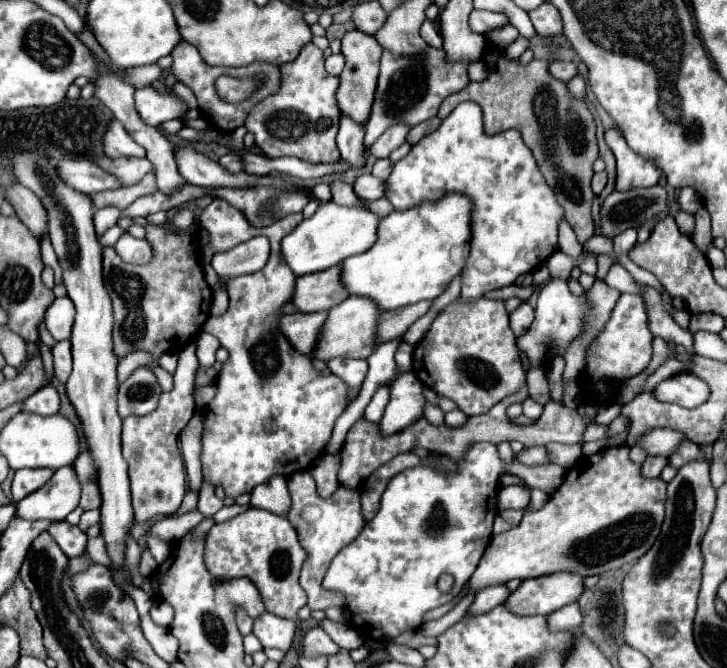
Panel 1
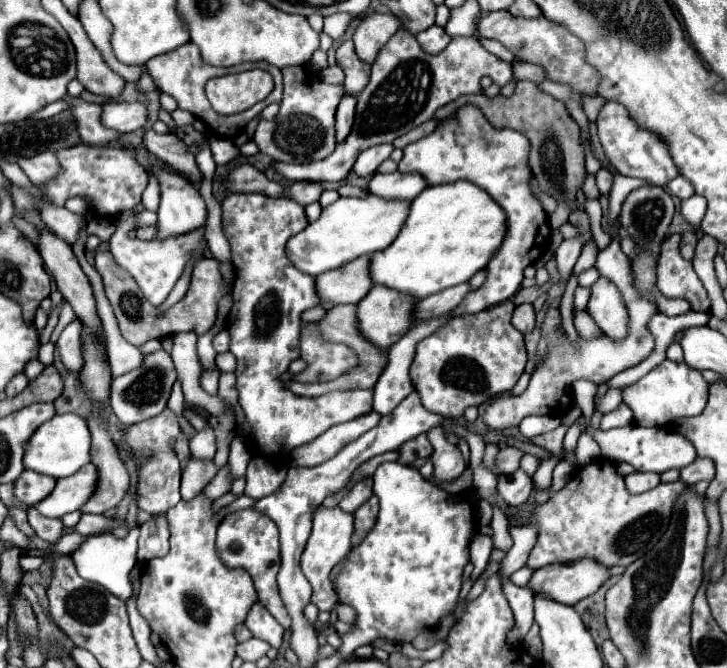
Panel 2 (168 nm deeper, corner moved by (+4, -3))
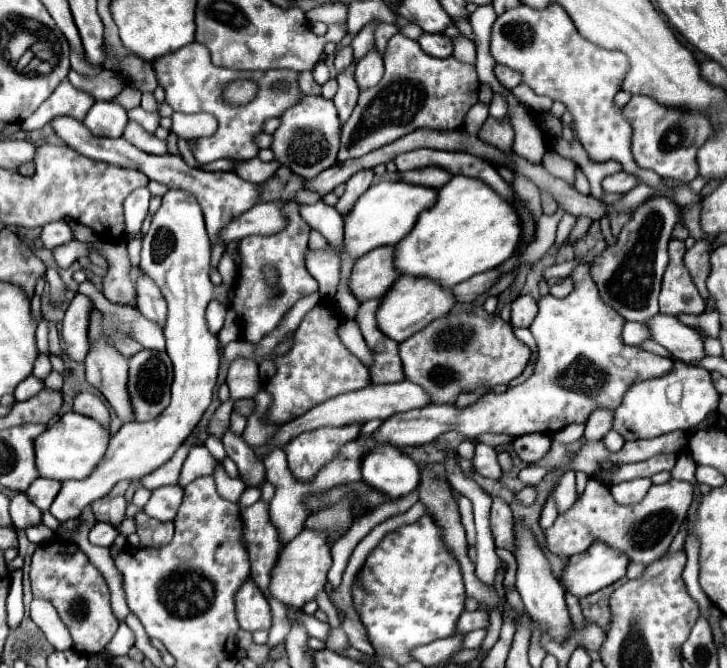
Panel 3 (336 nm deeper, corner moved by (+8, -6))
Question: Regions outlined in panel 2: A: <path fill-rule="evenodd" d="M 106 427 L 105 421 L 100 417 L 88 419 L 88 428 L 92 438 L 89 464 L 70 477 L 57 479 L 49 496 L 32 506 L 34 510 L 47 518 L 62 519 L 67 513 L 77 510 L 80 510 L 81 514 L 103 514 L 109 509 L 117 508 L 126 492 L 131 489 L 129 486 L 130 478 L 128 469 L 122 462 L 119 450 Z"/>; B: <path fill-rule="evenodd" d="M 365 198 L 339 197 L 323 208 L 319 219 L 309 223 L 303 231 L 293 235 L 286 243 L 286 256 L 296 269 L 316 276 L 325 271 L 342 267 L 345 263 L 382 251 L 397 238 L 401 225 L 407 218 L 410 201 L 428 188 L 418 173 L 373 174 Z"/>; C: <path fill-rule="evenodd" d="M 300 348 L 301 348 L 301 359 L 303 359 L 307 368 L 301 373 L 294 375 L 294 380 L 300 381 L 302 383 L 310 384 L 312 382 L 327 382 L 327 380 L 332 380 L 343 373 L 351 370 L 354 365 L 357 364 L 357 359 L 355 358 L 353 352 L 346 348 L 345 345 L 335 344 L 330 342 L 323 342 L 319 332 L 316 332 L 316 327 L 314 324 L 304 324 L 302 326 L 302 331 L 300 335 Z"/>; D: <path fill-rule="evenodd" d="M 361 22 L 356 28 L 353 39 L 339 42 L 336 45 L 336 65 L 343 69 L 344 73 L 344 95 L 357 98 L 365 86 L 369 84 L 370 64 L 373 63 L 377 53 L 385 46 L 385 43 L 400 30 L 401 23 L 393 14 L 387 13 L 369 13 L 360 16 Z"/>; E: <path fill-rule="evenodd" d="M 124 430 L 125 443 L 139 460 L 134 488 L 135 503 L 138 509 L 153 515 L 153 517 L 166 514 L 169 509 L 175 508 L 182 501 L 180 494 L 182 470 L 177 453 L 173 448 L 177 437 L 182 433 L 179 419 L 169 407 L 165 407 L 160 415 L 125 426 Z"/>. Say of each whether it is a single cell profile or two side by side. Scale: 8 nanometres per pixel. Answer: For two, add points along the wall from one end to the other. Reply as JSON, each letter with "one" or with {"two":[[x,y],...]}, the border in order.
{"A":{"two":[[89,462],[95,466],[97,474],[96,483],[95,488],[80,509]]},"B":{"two":[[368,194],[374,194],[384,199],[407,200],[409,202]]},"C":"one","D":{"two":[[352,39],[355,52],[369,64]]},"E":"one"}

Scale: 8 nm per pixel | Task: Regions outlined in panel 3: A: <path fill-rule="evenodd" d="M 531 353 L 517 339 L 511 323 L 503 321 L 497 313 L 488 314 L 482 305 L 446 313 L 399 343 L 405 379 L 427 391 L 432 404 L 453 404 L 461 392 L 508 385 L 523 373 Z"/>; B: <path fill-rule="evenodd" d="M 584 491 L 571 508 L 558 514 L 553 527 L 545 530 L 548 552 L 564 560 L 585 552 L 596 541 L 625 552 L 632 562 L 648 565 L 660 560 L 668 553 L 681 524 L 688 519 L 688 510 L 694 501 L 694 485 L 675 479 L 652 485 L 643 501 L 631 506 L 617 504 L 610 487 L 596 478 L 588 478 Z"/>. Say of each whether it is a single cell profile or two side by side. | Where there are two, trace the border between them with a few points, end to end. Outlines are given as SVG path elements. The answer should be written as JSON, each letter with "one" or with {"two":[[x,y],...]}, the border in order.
{"A":"one","B":"one"}

